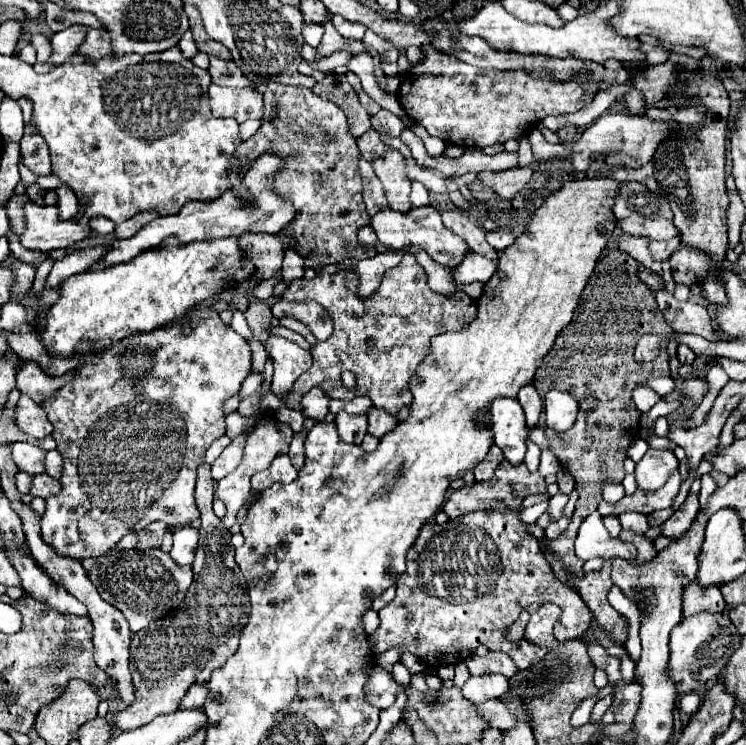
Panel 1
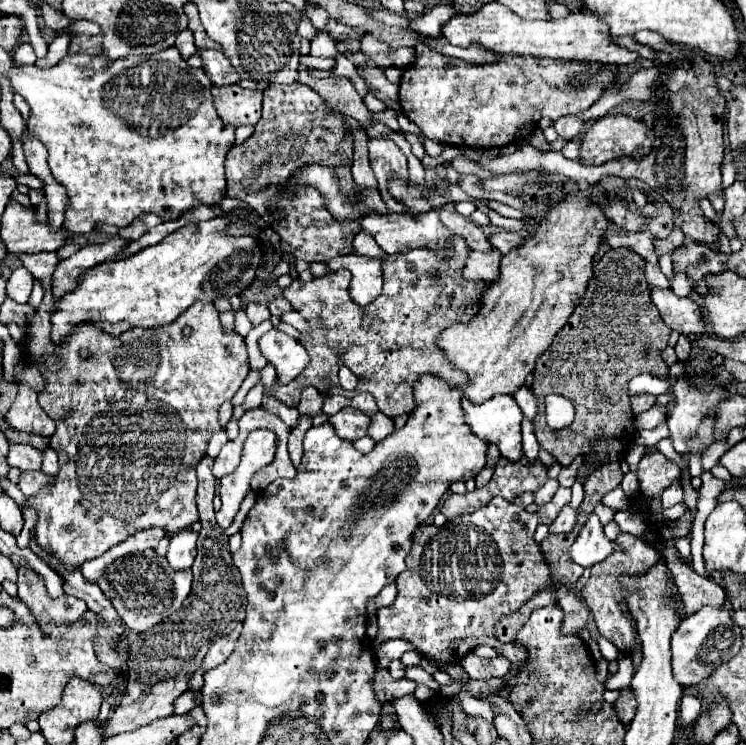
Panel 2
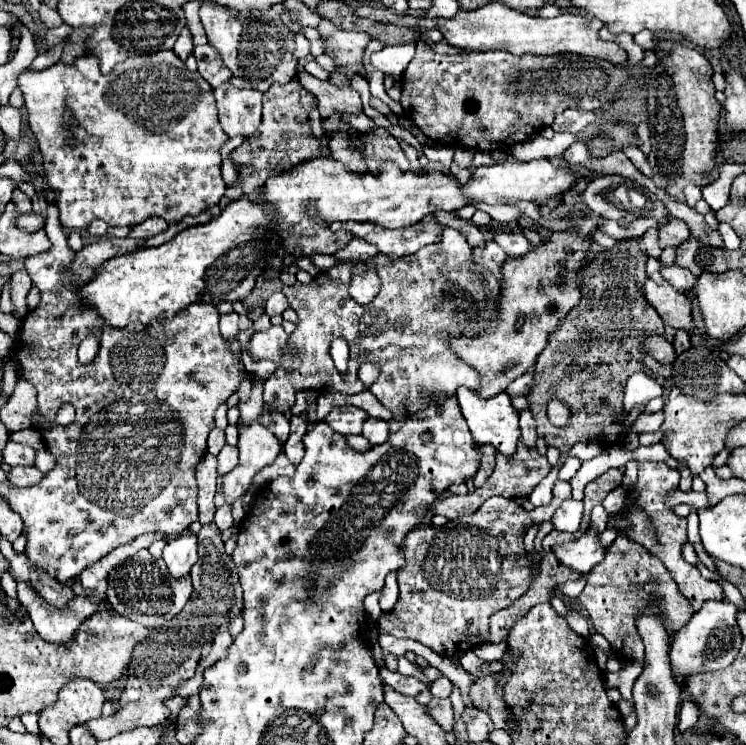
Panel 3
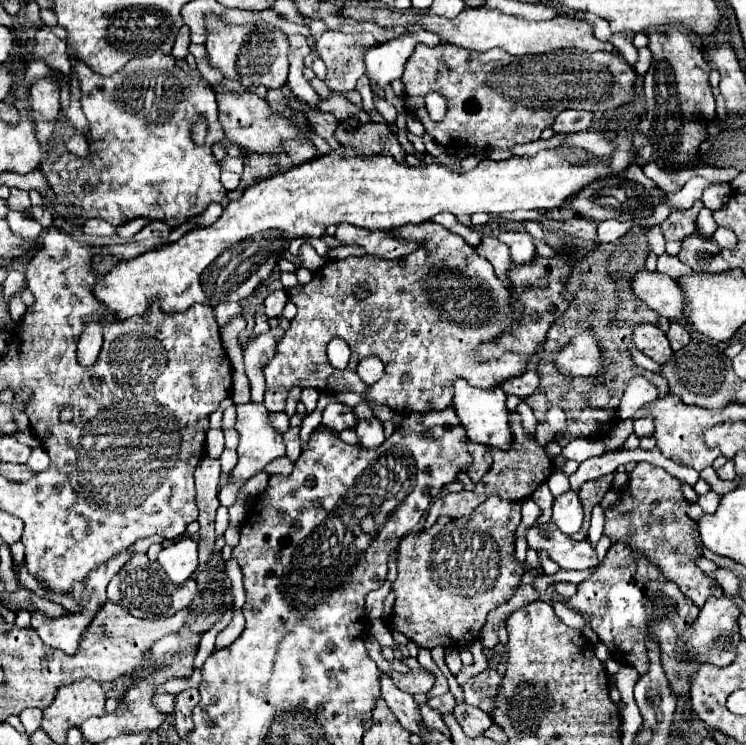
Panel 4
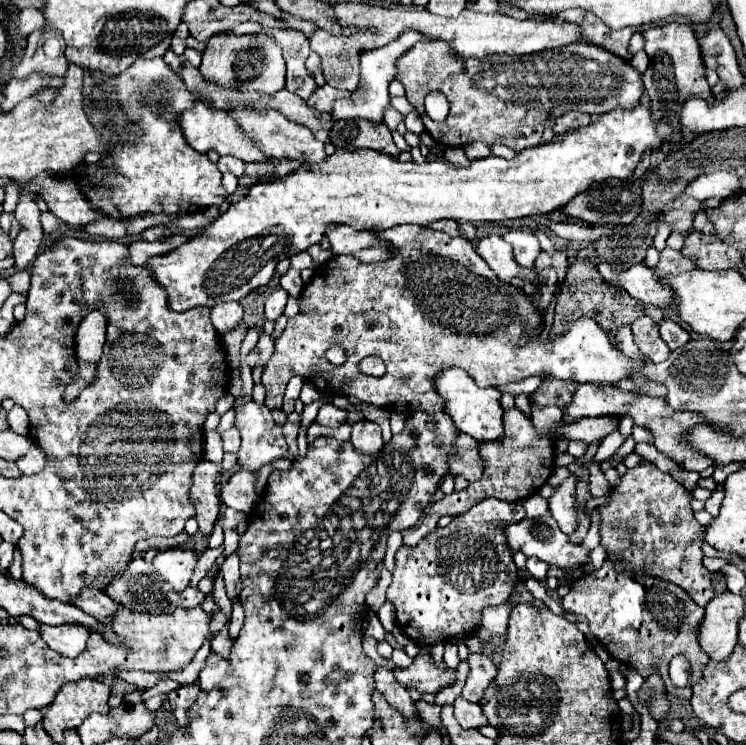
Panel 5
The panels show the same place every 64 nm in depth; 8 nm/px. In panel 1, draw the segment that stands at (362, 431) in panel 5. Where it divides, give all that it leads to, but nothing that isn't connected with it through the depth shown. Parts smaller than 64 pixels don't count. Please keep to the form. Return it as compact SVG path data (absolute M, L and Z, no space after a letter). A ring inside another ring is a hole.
M370 408L368 410L368 432L376 438L382 438L386 432L390 432L396 426L398 418L394 414L388 414L382 408Z

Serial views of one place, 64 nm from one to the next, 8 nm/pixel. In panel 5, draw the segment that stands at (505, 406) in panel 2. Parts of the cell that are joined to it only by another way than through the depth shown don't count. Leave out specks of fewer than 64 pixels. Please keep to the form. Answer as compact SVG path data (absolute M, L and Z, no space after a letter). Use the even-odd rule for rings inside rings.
M448 368L436 378L436 390L444 396L446 406L444 412L448 412L456 424L456 428L468 436L472 436L476 442L488 442L488 440L500 440L504 438L504 426L502 426L502 406L500 396L502 392L498 388L480 388L468 374L464 374L460 368Z

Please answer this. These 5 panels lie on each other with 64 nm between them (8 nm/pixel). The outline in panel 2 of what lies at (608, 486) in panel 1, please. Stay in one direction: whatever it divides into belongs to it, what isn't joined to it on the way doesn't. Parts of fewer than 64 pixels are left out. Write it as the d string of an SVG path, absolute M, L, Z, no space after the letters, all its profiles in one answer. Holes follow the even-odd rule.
M616 488L616 490L612 490L612 492L608 492L606 496L604 496L604 500L602 500L606 506L612 506L612 508L616 508L616 510L624 510L626 506L628 506L628 498L626 498L626 494L624 494L624 490L622 488Z

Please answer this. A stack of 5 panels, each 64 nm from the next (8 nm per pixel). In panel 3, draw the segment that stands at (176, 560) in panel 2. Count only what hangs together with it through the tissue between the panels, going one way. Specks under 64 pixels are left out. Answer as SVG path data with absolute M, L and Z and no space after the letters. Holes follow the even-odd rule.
M184 532L176 538L170 538L164 548L164 560L166 560L172 576L176 576L176 578L186 576L198 560L196 536L192 532Z

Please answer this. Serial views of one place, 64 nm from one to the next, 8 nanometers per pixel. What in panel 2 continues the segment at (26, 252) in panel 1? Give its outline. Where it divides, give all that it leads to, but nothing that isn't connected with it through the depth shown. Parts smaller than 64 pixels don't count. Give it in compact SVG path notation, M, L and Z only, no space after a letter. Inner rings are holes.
M36 252L36 254L18 254L20 262L32 272L32 276L36 280L42 282L44 286L44 300L40 304L40 308L36 310L34 314L34 320L32 324L28 326L28 346L24 348L26 352L30 352L30 358L32 362L36 362L36 366L42 370L44 378L46 378L46 390L40 392L38 396L38 402L42 406L42 410L52 418L56 420L56 432L52 434L52 448L58 452L60 456L60 472L56 474L54 478L54 484L52 486L46 486L42 488L36 496L30 496L28 498L28 506L34 506L38 510L38 522L36 522L36 528L34 528L34 536L36 536L36 542L46 550L46 552L52 552L52 556L56 556L64 566L68 568L76 568L76 566L82 566L82 562L86 560L92 560L92 558L98 558L102 556L108 548L112 548L114 544L120 544L124 542L128 536L132 536L134 532L138 530L144 530L144 528L166 528L168 534L174 534L174 532L180 532L188 526L192 526L196 520L198 520L198 510L196 510L196 466L198 462L206 456L206 448L208 448L208 442L210 442L210 436L218 430L222 430L220 422L218 422L218 410L222 406L222 402L230 400L240 384L244 382L246 374L250 372L250 366L248 366L248 352L246 352L246 342L240 334L236 332L226 332L218 320L218 310L214 308L214 304L210 302L196 302L192 308L188 308L182 316L176 318L176 322L168 324L168 326L160 326L160 328L154 328L154 330L144 330L144 328L132 328L116 338L112 336L106 336L104 332L100 332L100 329L94 324L80 324L76 326L76 330L66 338L66 342L62 346L56 346L52 344L50 340L50 330L52 330L52 324L50 324L50 316L54 312L54 304L56 300L52 298L52 292L50 292L50 280L52 280L52 272L58 264L58 258L56 258L56 252ZM82 348L88 348L90 350L90 356L88 358L80 358L80 350ZM44 352L50 352L50 354L56 354L64 360L64 366L60 372L52 374L44 368L42 364L42 354Z

